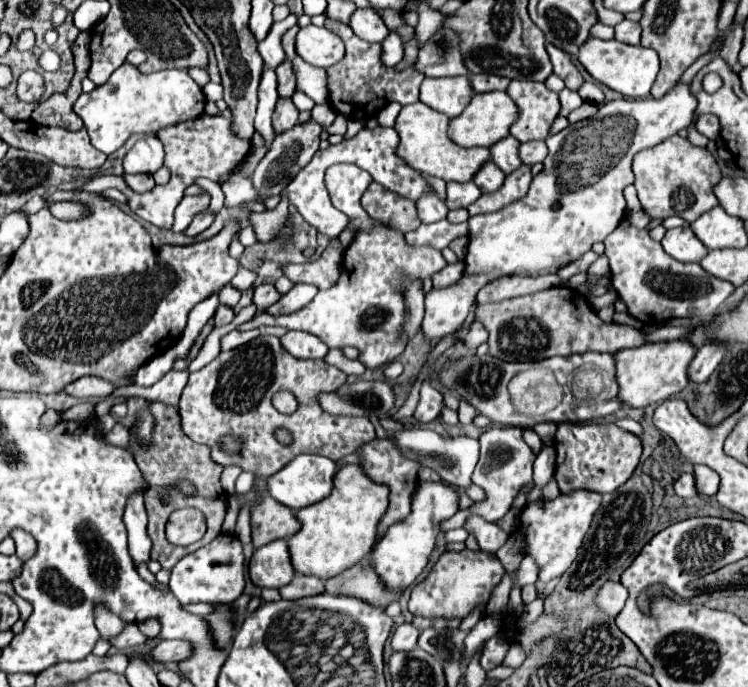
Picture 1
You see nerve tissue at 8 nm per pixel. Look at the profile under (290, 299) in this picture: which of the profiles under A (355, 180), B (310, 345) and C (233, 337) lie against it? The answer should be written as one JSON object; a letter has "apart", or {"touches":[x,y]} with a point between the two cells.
{"A":{"touches":[296,310]},"B":"apart","C":"apart"}

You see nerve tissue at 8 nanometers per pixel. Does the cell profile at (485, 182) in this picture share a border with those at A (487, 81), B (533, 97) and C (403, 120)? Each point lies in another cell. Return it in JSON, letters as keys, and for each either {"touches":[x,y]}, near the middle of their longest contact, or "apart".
{"A":"apart","B":"apart","C":{"touches":[479,169]}}

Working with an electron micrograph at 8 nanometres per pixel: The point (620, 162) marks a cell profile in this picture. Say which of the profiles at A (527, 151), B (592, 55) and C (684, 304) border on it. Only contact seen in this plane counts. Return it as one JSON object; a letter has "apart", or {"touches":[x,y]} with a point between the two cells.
{"A":{"touches":[547,150]},"B":{"touches":[636,98]},"C":{"touches":[610,232]}}

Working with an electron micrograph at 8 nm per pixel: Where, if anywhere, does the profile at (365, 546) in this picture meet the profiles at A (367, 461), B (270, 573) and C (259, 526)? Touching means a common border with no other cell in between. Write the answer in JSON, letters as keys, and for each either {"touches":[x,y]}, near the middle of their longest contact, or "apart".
{"A":{"touches":[388,495]},"B":{"touches":[290,557]},"C":{"touches":[299,522]}}

